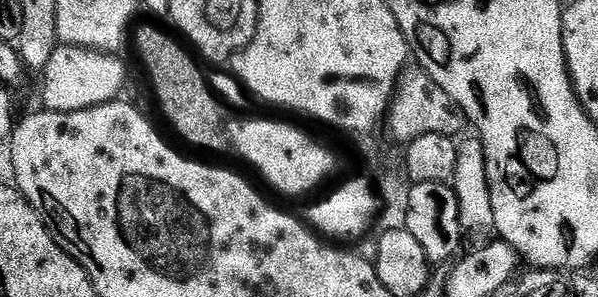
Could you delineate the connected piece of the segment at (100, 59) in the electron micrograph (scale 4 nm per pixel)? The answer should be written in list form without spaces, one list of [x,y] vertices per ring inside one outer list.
[[[56,46],[48,64],[41,70],[42,79],[42,102],[41,105],[48,110],[56,112],[80,112],[93,106],[99,106],[105,102],[113,102],[119,97],[122,85],[126,82],[126,66],[118,59],[119,55],[105,50],[89,50],[83,46]]]

